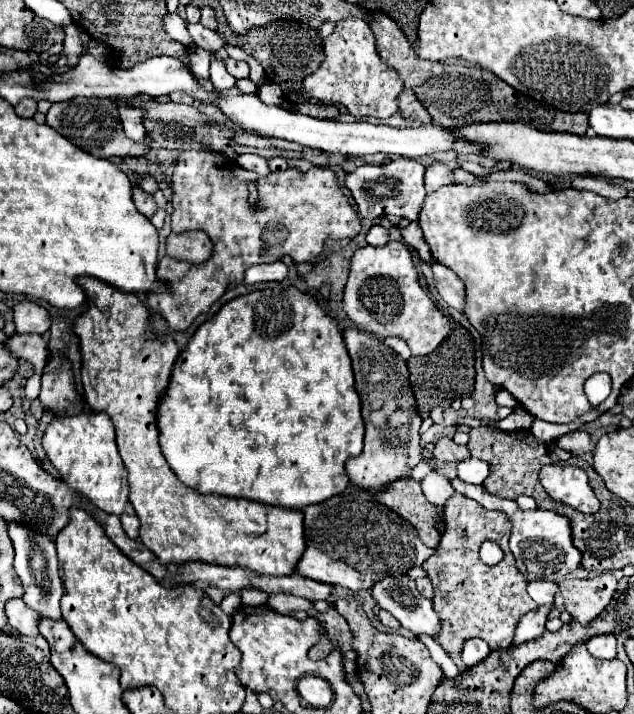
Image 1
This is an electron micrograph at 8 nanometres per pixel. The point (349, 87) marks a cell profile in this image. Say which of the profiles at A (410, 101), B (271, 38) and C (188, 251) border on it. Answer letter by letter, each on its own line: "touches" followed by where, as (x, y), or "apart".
A: touches (398, 98)
B: touches (312, 72)
C: apart

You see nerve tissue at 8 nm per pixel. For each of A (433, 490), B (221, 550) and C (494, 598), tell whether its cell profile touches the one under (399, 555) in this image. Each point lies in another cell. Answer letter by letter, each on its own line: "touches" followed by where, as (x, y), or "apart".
A: apart
B: touches (305, 542)
C: touches (429, 557)

